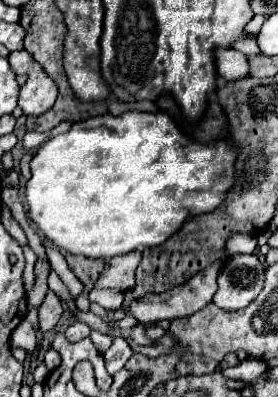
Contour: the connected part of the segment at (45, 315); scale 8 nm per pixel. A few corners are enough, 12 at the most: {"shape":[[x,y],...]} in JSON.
{"shape":[[46,292],[38,306],[40,330],[48,332],[62,316],[60,298]]}

